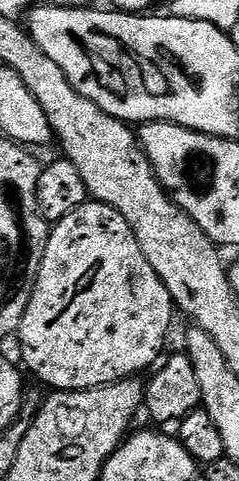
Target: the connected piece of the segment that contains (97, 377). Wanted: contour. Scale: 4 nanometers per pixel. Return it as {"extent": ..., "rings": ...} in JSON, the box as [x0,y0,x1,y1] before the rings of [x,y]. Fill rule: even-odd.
{"extent":[16,201,176,391],"rings":[[[87,201],[72,213],[68,213],[60,222],[53,224],[50,240],[44,253],[44,261],[40,265],[34,282],[34,292],[16,332],[16,340],[18,339],[19,345],[22,346],[23,360],[21,359],[21,362],[24,367],[24,362],[26,362],[25,370],[27,372],[30,370],[40,382],[47,383],[47,388],[55,391],[96,389],[121,379],[138,377],[143,374],[141,371],[149,372],[163,358],[162,350],[166,347],[166,338],[170,335],[170,322],[173,321],[174,315],[176,316],[176,308],[172,297],[168,293],[164,281],[160,281],[160,277],[156,277],[156,269],[152,269],[152,265],[148,265],[148,257],[144,257],[144,253],[140,253],[140,245],[128,225],[128,221],[124,221],[124,217],[120,217],[120,213],[114,207]]]}

